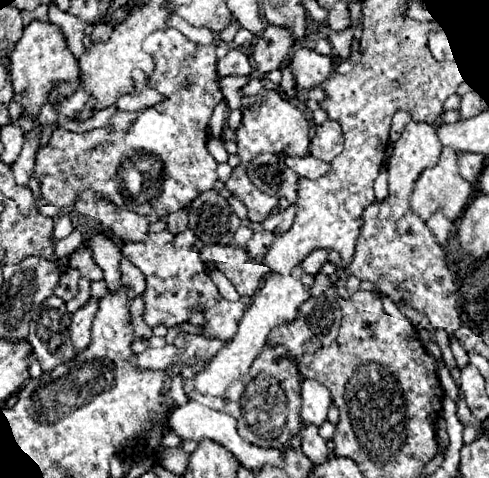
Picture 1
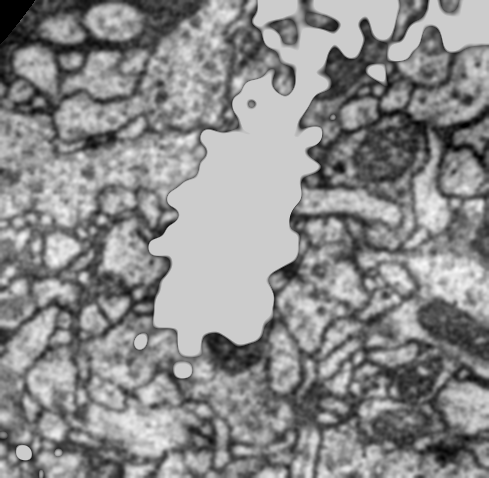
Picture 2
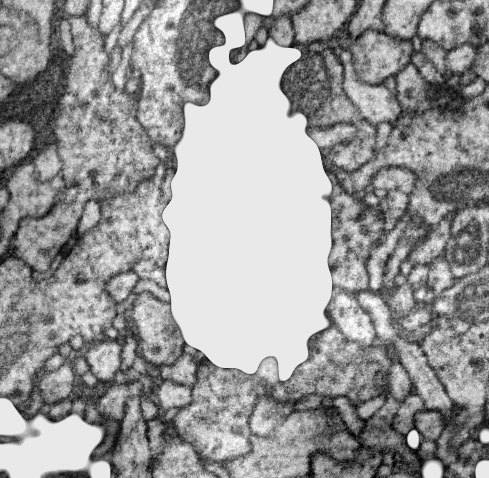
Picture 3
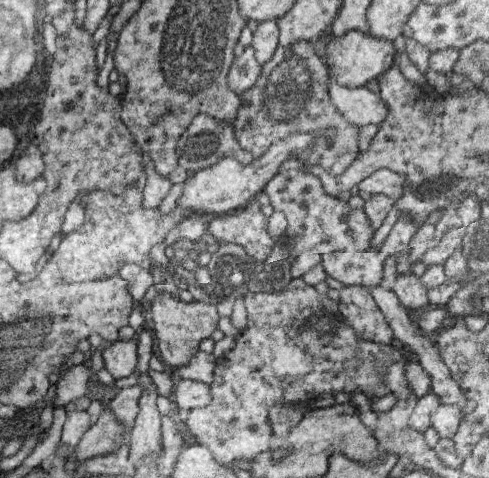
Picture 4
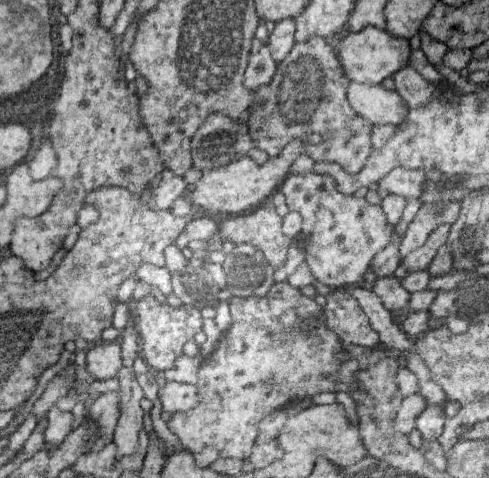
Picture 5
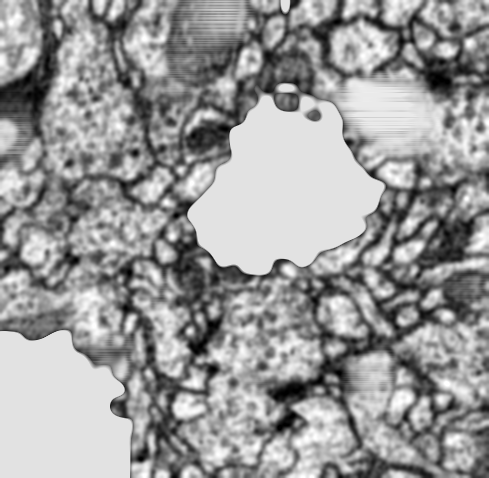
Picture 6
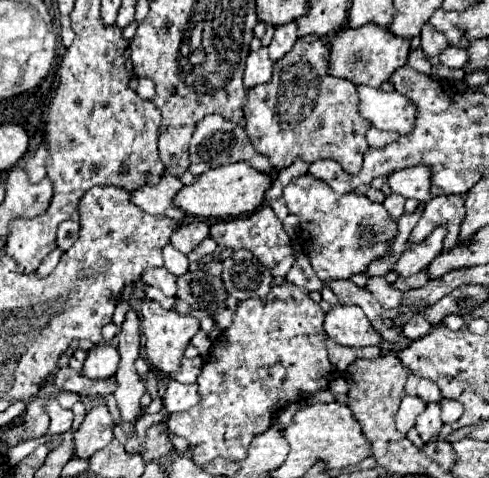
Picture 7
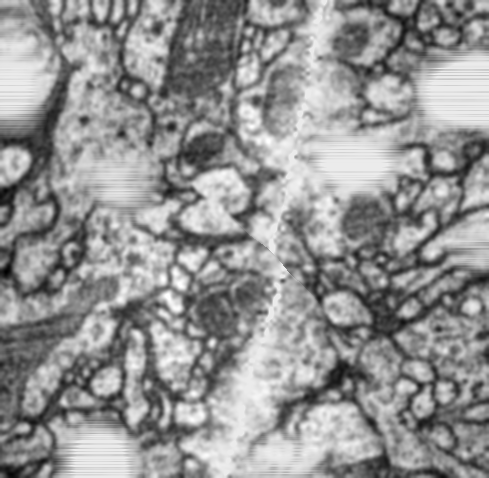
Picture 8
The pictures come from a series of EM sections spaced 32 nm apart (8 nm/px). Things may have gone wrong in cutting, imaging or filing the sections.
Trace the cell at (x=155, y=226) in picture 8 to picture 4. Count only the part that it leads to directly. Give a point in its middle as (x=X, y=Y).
(x=154, y=193)

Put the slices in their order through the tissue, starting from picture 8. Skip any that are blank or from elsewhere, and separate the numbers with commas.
8, 7, 6, 5, 4, 3, 2, 1

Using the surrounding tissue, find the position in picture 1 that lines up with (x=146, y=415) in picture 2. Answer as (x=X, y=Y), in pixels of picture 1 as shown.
(x=123, y=66)

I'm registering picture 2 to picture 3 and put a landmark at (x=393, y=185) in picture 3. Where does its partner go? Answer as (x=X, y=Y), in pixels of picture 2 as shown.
(x=396, y=285)

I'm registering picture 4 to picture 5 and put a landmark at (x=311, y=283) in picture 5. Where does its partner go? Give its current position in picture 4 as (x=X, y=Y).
(x=327, y=281)

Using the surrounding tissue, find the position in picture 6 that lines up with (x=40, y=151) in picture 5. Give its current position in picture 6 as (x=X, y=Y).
(x=31, y=143)

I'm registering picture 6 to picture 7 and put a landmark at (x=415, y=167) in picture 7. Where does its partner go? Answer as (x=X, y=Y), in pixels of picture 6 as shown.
(x=406, y=159)

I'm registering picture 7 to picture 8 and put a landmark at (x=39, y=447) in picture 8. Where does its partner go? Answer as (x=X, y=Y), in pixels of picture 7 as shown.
(x=33, y=428)

